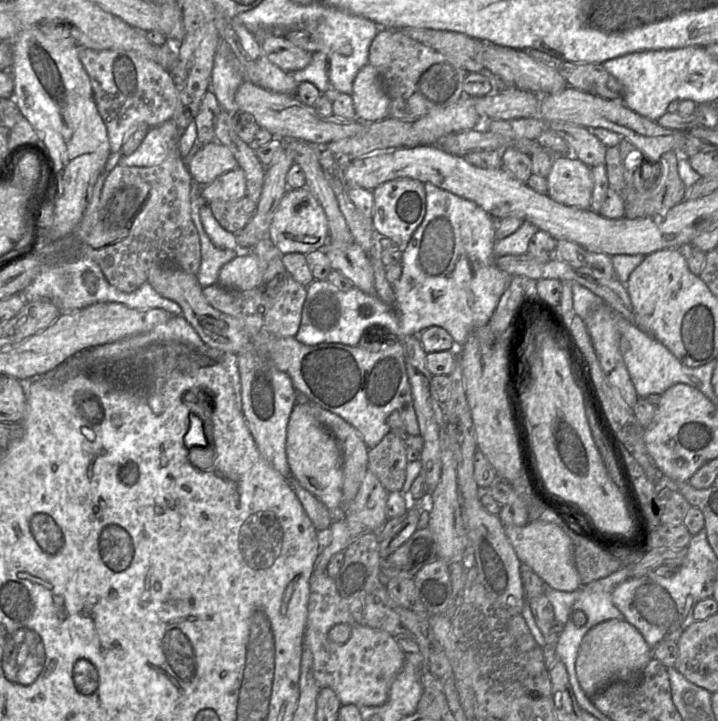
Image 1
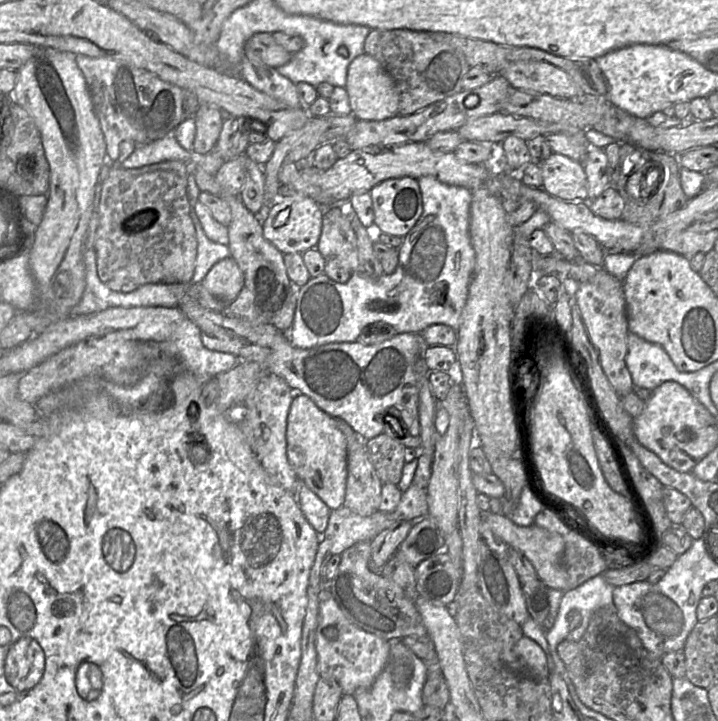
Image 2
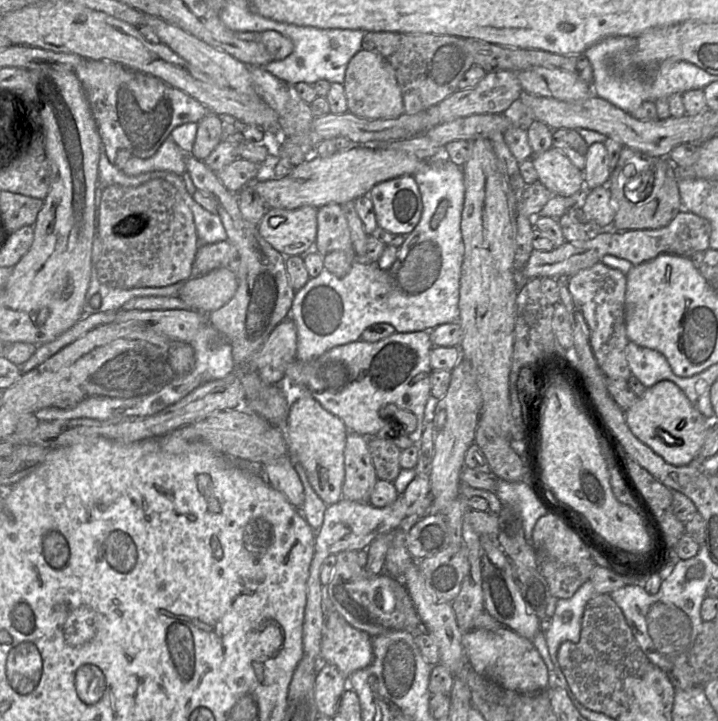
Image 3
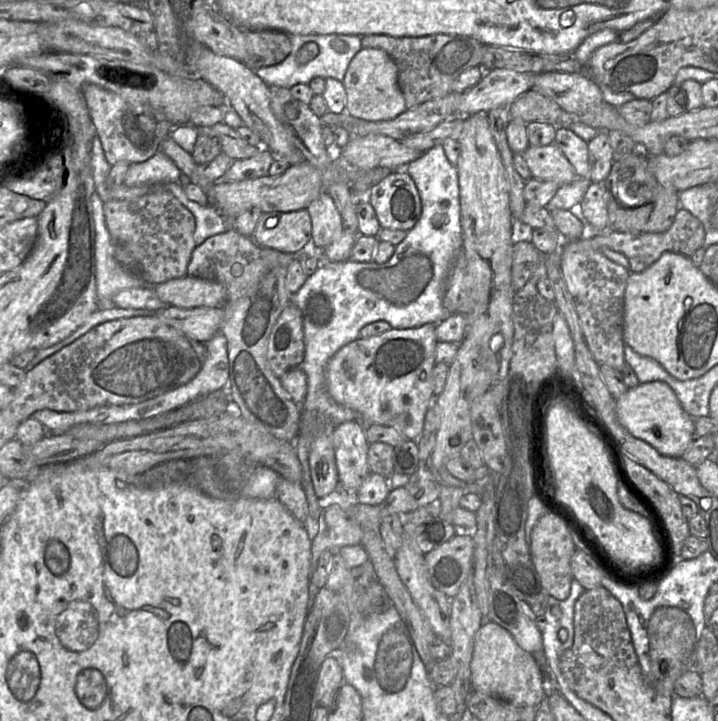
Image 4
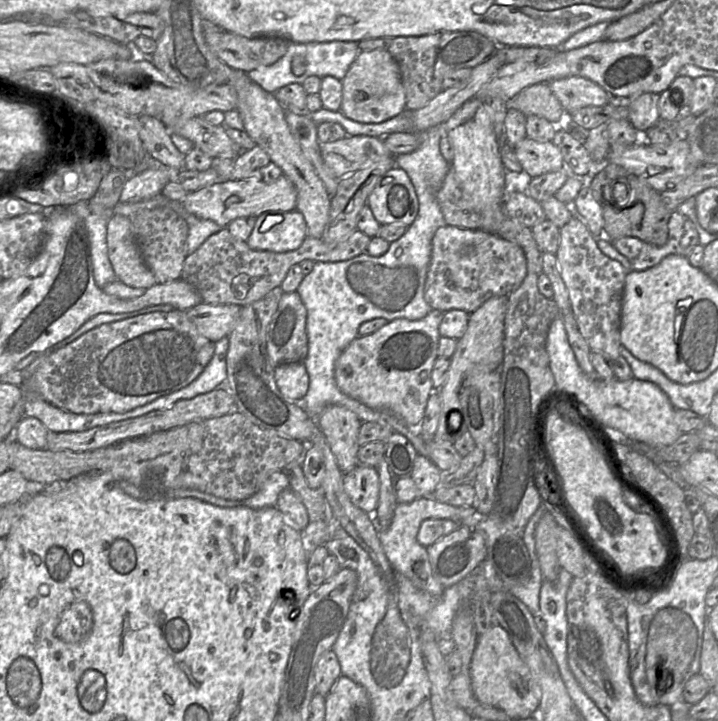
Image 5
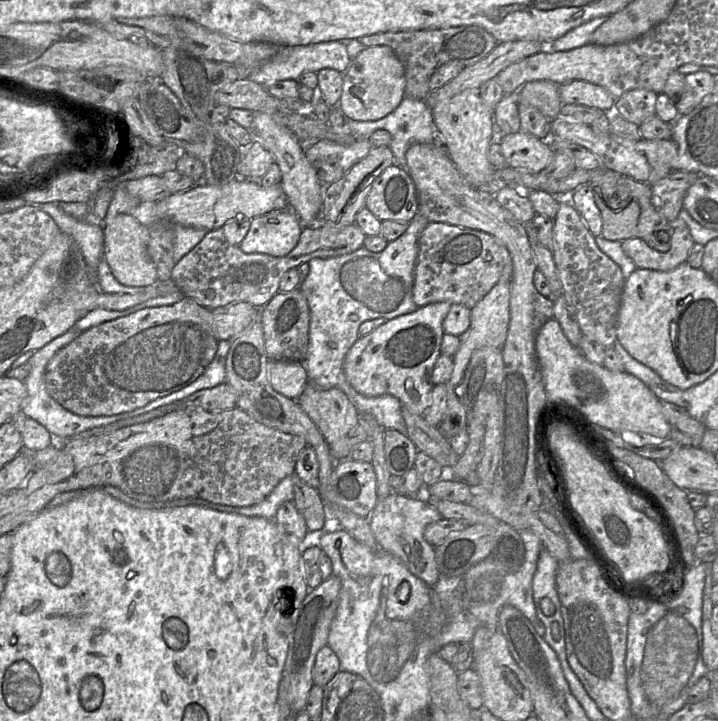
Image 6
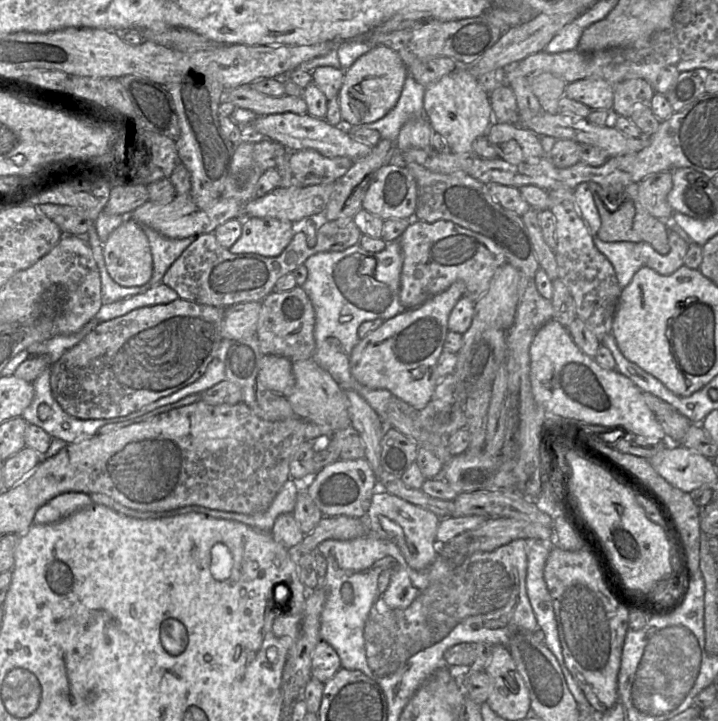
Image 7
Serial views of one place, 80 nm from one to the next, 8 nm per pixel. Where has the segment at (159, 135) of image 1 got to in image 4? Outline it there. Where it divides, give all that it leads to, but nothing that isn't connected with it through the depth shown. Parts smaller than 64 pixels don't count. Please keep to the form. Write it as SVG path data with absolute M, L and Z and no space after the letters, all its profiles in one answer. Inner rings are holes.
M158 151L153 157L142 163L132 163L127 171L124 185L137 187L152 183L178 182L181 171L163 152Z

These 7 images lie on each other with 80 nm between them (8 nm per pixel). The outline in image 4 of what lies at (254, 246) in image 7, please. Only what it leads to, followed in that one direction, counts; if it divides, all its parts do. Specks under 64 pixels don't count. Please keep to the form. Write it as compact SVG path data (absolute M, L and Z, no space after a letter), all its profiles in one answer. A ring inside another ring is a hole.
M307 209L264 213L251 238L264 248L283 253L299 253L311 245L310 214Z

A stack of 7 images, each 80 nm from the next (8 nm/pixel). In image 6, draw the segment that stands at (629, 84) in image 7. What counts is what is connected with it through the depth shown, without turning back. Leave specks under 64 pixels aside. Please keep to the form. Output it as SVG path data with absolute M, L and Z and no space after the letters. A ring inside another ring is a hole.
M644 88L629 90L616 99L615 113L639 126L648 117L656 115L657 96L655 91Z

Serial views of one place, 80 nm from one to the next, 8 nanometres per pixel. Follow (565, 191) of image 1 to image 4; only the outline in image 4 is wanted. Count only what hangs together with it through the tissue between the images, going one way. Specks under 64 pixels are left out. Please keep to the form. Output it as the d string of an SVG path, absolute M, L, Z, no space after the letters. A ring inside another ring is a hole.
M554 142L545 146L529 145L521 155L533 178L553 181L560 186L579 178L573 165Z

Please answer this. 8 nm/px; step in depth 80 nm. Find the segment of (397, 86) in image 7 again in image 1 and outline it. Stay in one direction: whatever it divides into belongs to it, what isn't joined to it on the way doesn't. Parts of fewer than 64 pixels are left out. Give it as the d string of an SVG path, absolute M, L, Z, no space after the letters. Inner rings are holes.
M369 63L357 73L351 97L357 119L374 123L388 117L389 97L378 71Z

